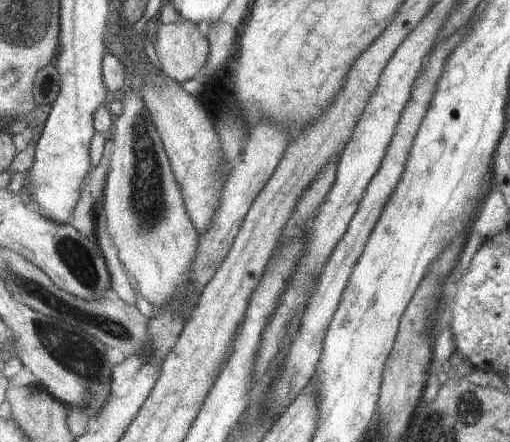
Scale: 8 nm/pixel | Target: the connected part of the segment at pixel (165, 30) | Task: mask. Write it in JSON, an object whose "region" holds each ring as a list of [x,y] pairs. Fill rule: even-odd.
{"region":[[[190,20],[174,22],[173,24],[158,25],[158,36],[154,43],[150,43],[153,48],[153,55],[157,61],[158,68],[173,81],[182,83],[196,77],[196,71],[204,67],[208,59],[208,43],[202,39],[198,26]]]}

